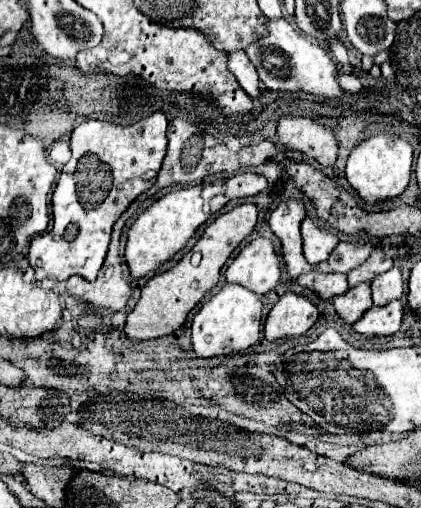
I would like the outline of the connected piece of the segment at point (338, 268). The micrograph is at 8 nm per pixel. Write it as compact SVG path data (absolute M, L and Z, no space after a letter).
M340 242L330 258L322 264L318 264L318 272L340 272L340 274L348 274L350 270L354 270L356 266L360 266L372 252L370 244L350 244L350 242Z

